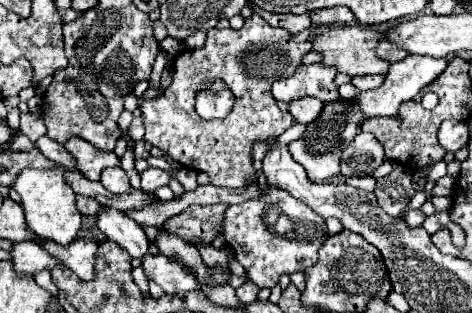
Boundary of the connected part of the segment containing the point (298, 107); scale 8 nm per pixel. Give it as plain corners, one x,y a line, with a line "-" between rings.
304,97
290,103
290,113
298,123
312,123
322,109
324,109
324,101
316,97

